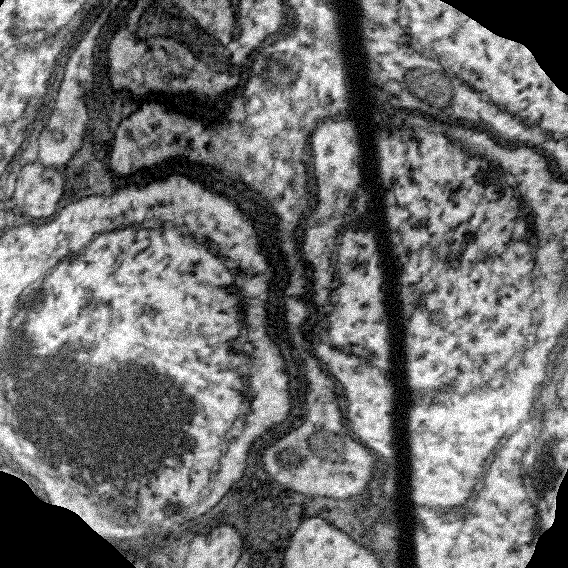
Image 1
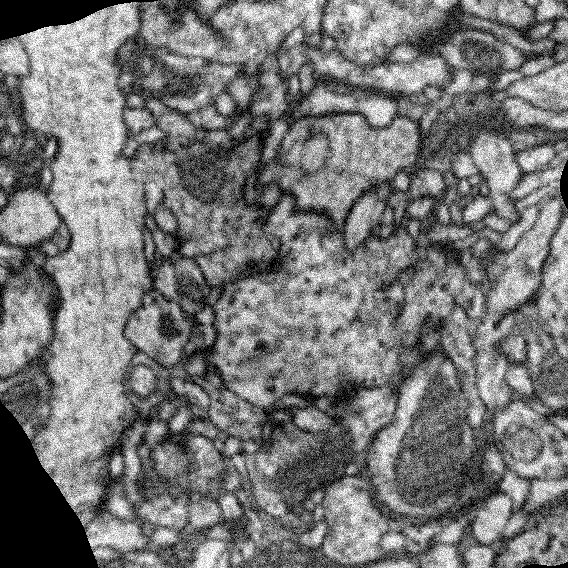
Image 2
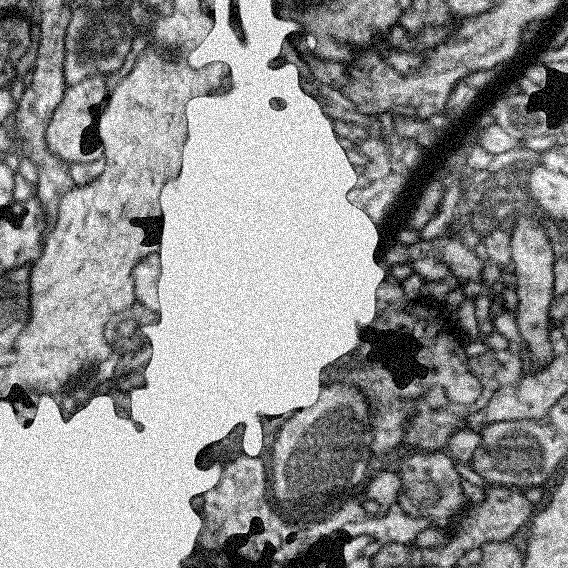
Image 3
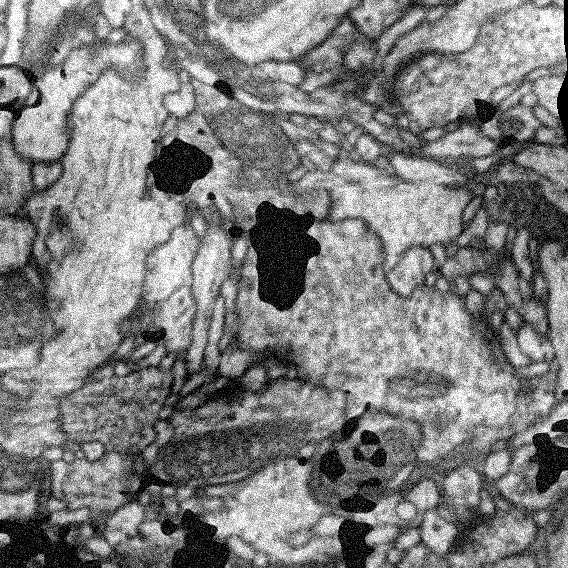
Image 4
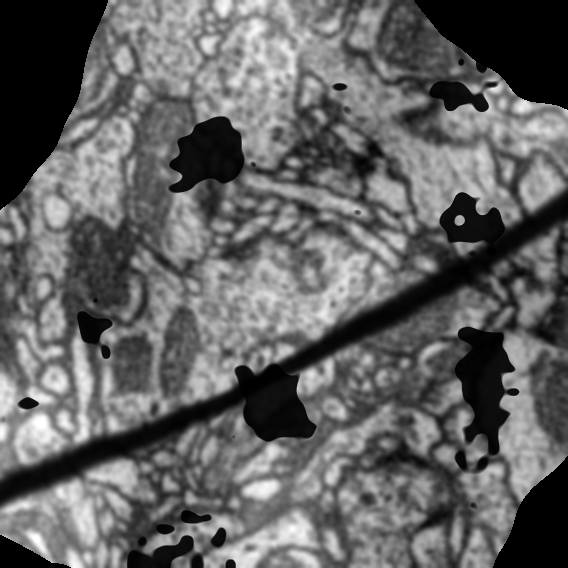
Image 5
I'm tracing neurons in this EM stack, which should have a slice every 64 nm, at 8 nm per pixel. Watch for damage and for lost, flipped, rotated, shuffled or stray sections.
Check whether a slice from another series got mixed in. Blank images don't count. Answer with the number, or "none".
1

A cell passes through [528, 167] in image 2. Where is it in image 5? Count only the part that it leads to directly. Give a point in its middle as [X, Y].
[125, 511]

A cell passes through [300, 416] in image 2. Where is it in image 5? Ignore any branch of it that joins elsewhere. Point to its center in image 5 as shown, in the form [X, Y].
[219, 224]

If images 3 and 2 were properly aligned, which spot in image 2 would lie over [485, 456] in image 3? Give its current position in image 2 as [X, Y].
[543, 381]

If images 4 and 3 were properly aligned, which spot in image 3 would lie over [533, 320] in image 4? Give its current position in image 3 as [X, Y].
[500, 305]

